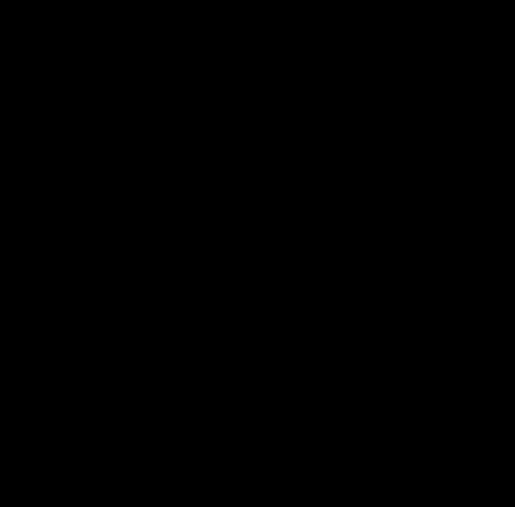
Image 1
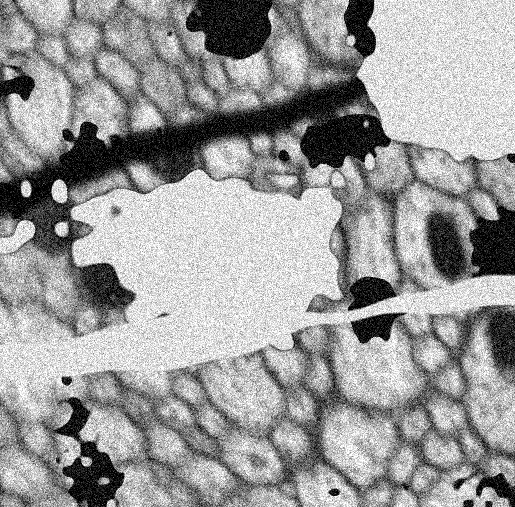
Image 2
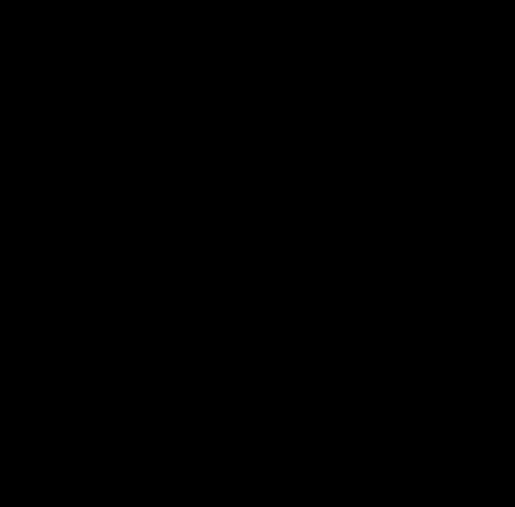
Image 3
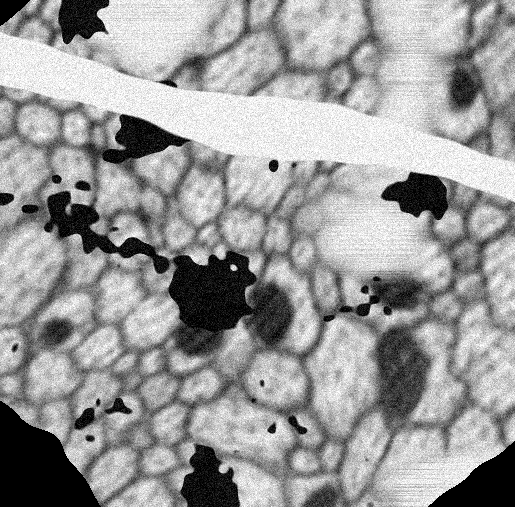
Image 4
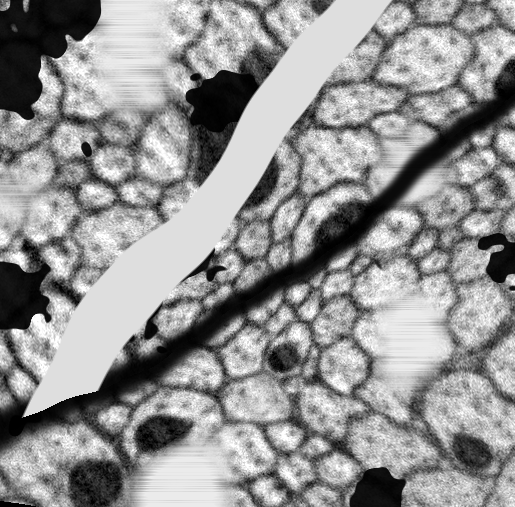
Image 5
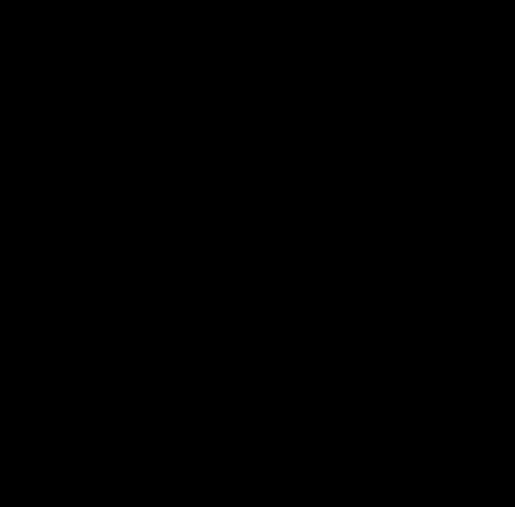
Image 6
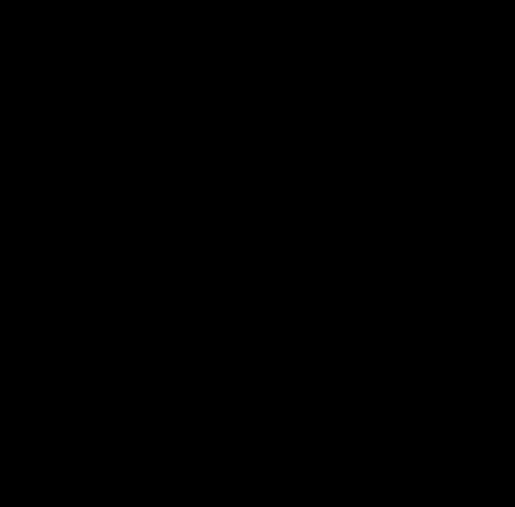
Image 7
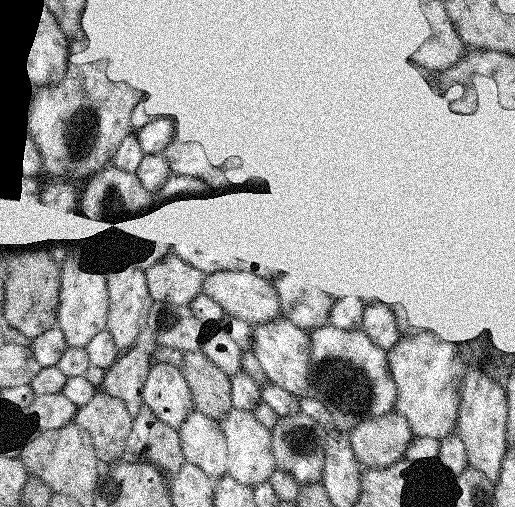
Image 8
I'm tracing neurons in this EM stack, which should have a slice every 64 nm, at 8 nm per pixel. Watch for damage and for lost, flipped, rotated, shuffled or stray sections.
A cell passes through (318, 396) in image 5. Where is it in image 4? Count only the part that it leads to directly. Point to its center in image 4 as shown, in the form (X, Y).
(114, 186)

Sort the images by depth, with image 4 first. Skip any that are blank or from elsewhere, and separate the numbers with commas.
4, 8, 2, 5

